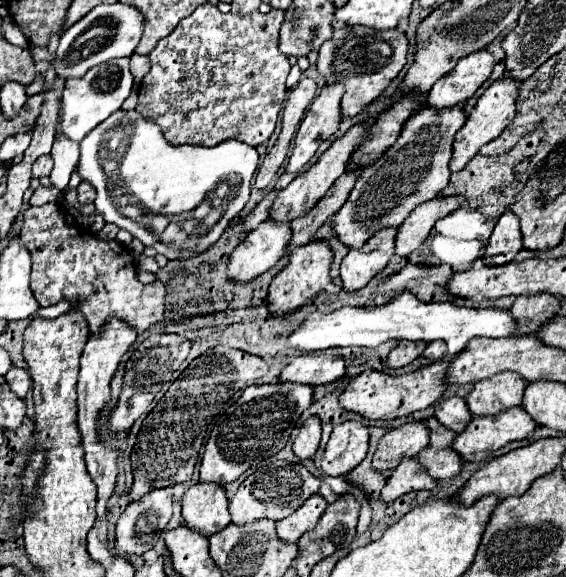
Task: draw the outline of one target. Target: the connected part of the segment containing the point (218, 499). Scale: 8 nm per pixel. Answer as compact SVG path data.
M198 482L182 496L182 518L188 528L212 536L230 524L226 490L220 484Z

